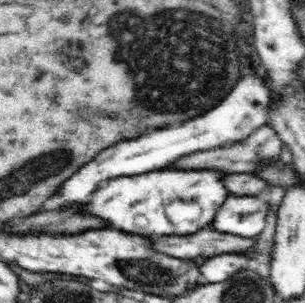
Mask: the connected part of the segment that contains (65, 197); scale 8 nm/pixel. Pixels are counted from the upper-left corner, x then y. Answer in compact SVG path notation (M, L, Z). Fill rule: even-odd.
M255 74L243 77L219 105L215 105L211 111L199 115L197 119L187 121L181 127L159 129L159 131L153 131L151 135L145 135L139 139L129 139L129 141L119 141L119 143L99 151L93 161L85 163L77 173L73 173L67 181L63 181L63 185L59 187L59 193L55 195L55 199L59 199L59 203L55 207L65 209L75 203L85 203L87 197L91 195L91 191L95 191L97 183L101 183L105 179L119 177L119 175L121 177L123 175L139 175L145 171L163 169L171 161L177 161L181 155L195 153L195 151L197 153L209 151L245 140L253 131L260 129L270 121L271 90L267 78L262 76L259 77Z

